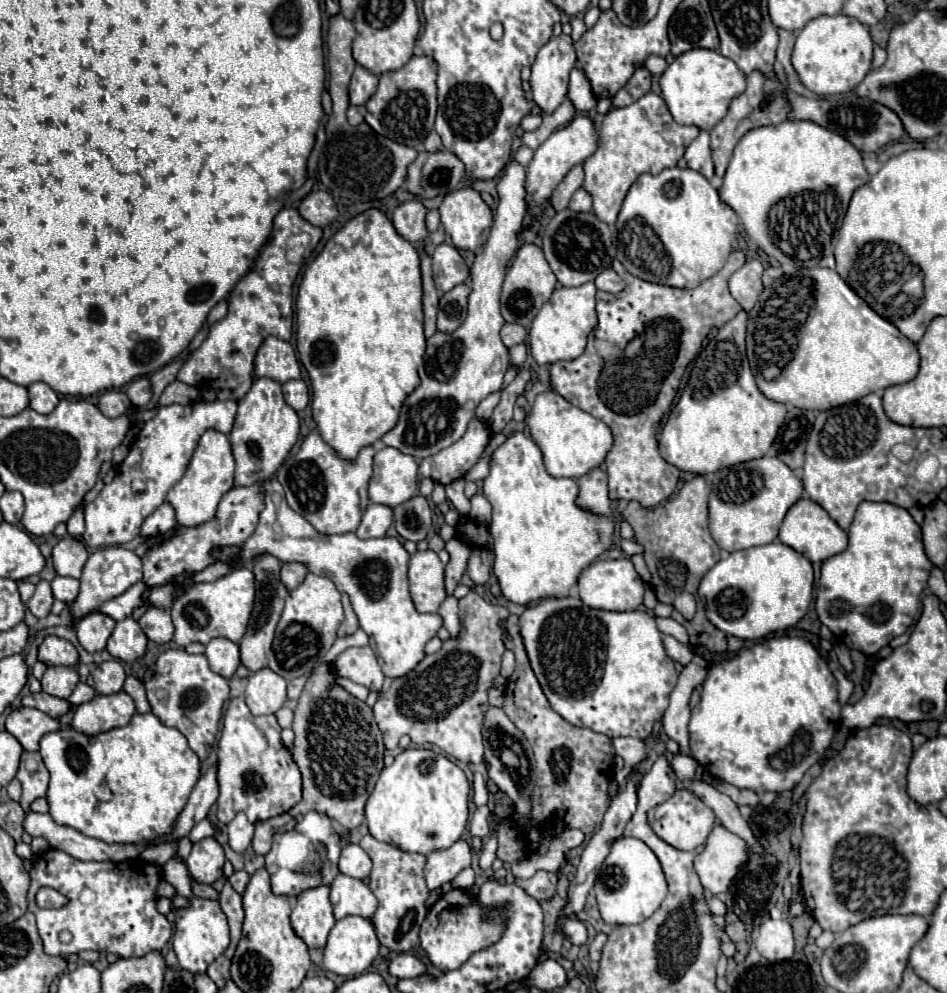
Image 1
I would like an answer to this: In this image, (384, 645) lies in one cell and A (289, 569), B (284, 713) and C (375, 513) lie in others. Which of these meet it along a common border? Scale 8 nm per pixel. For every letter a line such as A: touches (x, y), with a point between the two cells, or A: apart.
A: touches (299, 561)
B: apart
C: touches (368, 538)

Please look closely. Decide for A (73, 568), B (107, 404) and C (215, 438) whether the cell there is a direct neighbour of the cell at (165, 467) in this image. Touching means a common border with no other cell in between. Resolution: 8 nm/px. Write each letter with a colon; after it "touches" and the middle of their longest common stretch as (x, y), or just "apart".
A: touches (86, 546)
B: apart
C: touches (192, 455)

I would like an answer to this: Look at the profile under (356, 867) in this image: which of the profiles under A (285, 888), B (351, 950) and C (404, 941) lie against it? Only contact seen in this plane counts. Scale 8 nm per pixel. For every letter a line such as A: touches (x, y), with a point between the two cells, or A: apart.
A: touches (339, 858)
B: apart
C: touches (367, 855)

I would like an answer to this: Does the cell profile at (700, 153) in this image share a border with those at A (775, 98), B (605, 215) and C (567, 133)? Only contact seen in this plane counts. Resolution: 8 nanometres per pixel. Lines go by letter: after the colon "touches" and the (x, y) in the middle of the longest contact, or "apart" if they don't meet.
A: touches (711, 154)
B: touches (690, 143)
C: apart

